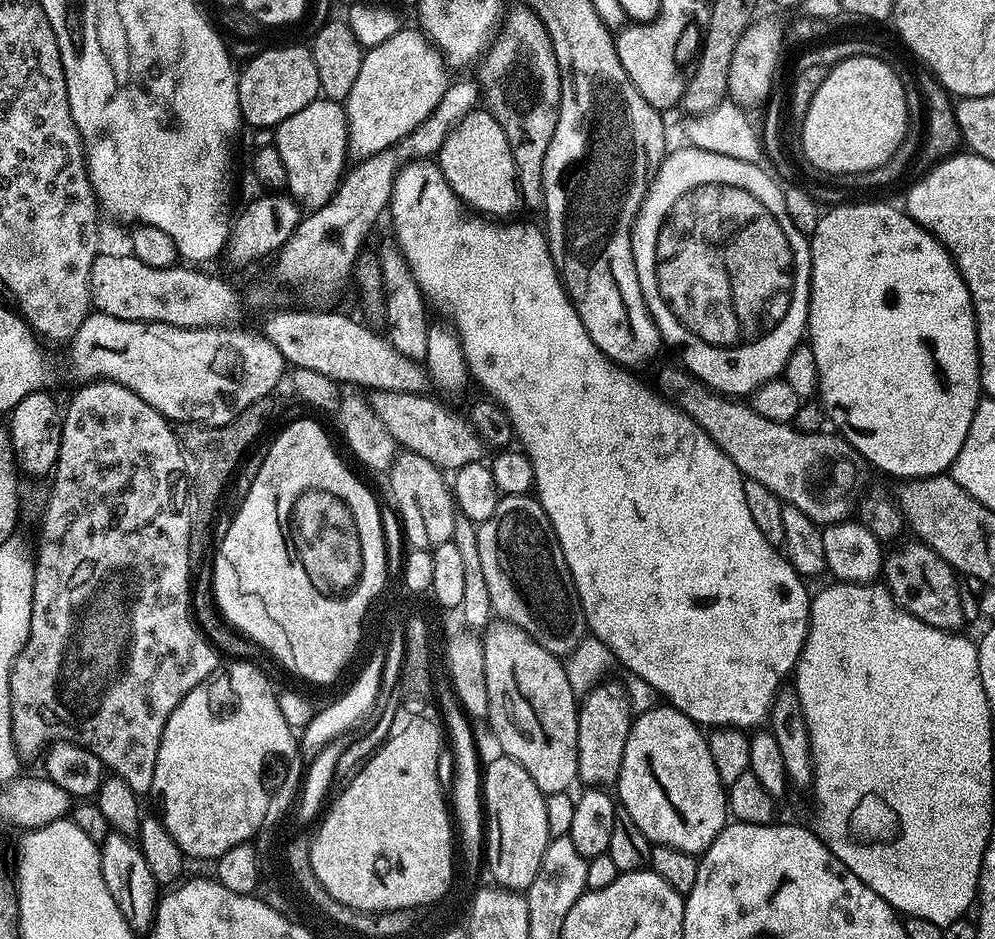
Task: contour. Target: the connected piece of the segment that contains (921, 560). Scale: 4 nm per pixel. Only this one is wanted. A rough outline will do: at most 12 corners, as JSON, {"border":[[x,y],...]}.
{"border":[[911,542],[883,579],[910,614],[943,632],[966,621],[957,573]]}

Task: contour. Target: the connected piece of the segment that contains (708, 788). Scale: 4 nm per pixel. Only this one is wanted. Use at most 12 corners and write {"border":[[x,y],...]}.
{"border":[[641,712],[619,807],[653,845],[703,854],[729,823],[701,725]]}

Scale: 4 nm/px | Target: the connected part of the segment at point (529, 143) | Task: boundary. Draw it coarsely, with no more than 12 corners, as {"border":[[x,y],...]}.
{"border":[[507,9],[479,64],[483,107],[510,142],[523,203],[542,162],[560,71],[536,11]]}

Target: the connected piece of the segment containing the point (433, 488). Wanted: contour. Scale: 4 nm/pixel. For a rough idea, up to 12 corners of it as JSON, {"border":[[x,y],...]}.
{"border":[[404,450],[386,473],[412,548],[451,540],[458,515],[445,473]]}

